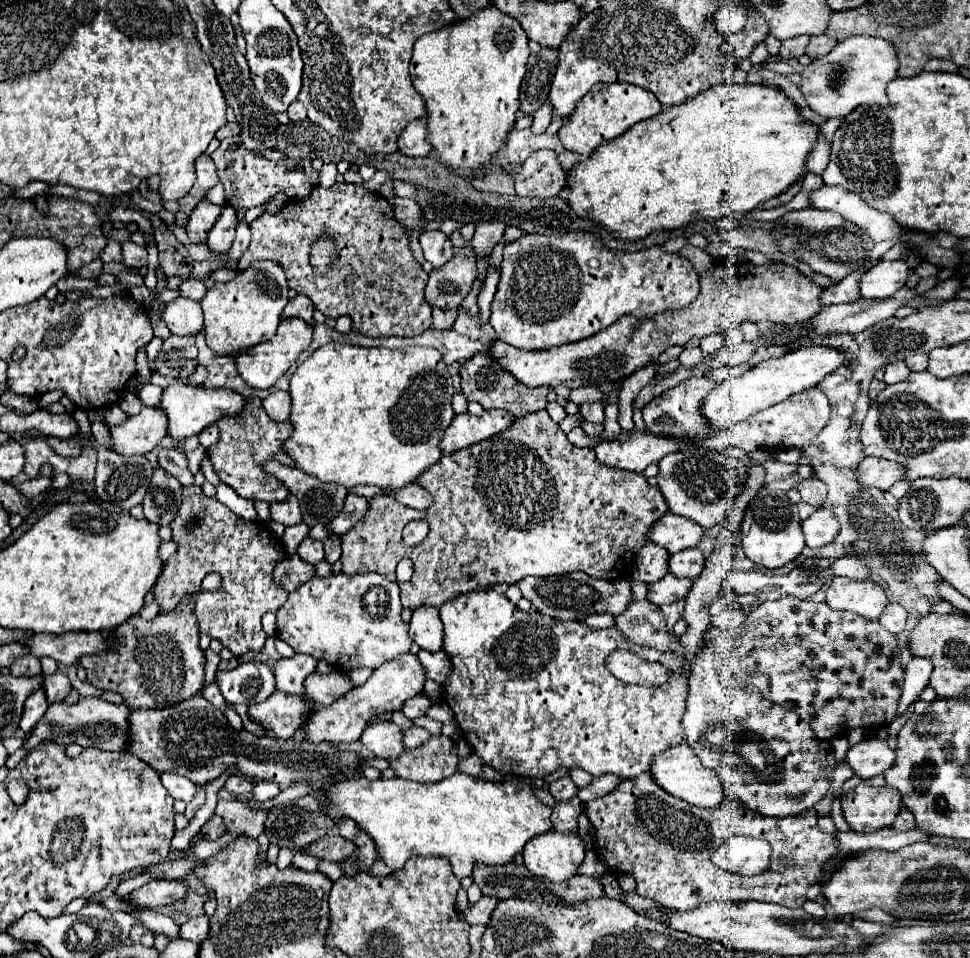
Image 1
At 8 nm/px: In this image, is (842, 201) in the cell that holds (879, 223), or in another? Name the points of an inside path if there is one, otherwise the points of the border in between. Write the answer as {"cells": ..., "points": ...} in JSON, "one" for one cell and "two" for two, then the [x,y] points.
{"cells":"one","points":[[861,214]]}

